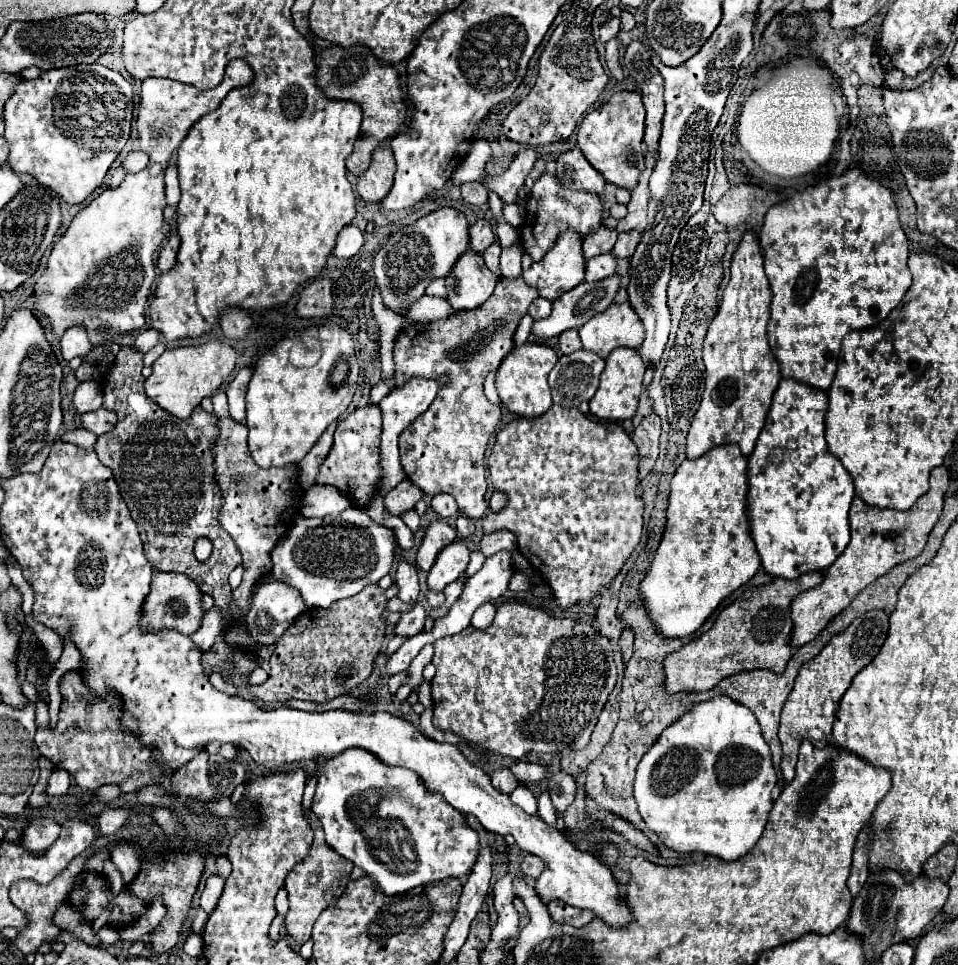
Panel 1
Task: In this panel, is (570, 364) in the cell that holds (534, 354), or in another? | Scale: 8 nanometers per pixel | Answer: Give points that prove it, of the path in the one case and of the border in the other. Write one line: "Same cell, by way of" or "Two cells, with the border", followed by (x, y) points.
Two cells, with the border (553, 404), (553, 399), (549, 388), (549, 374), (550, 371), (552, 371), (552, 369), (555, 367), (555, 364), (558, 362), (559, 358)

